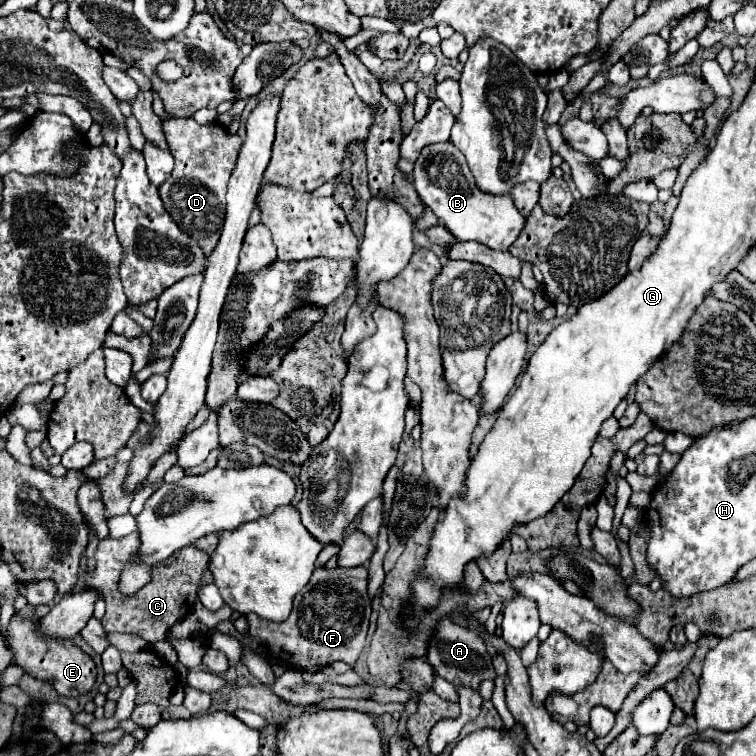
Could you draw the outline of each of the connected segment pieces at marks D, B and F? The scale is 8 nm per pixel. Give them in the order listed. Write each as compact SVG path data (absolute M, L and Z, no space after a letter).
M174 118L172 122L164 122L164 134L176 166L170 178L160 186L160 198L180 230L198 240L204 254L208 254L220 238L220 224L224 224L224 192L242 140L238 134L230 134L228 142L228 132L220 124L212 122L200 126L194 118Z
M450 142L424 146L416 160L412 178L420 200L458 240L480 242L492 250L508 250L524 230L526 220L512 204L512 196L494 196L482 192L472 180L472 172L464 160L464 154Z
M364 566L354 568L316 568L310 582L296 594L292 614L284 622L270 622L260 616L246 616L250 624L250 636L264 642L272 658L288 662L290 666L330 666L336 660L354 666L358 660L370 620L368 598L368 570Z

